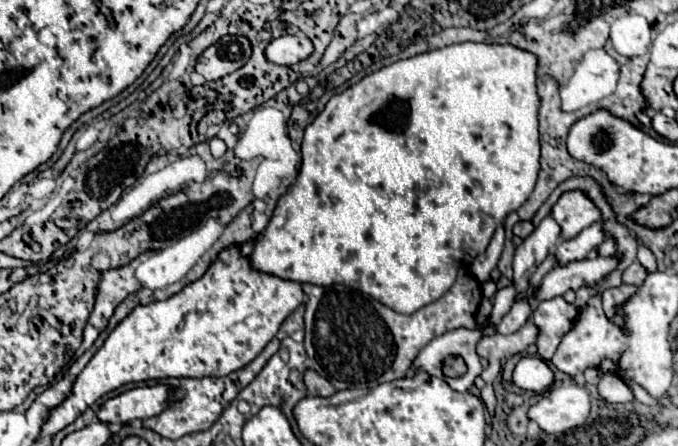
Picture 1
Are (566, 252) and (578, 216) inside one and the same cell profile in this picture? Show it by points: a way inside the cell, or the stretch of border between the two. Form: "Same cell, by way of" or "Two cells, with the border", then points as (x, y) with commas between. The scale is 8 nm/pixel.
Two cells, with the border (561, 238), (569, 239), (570, 237), (577, 236), (577, 234), (581, 232), (581, 230), (588, 228), (591, 224), (594, 224), (595, 222), (602, 221)

